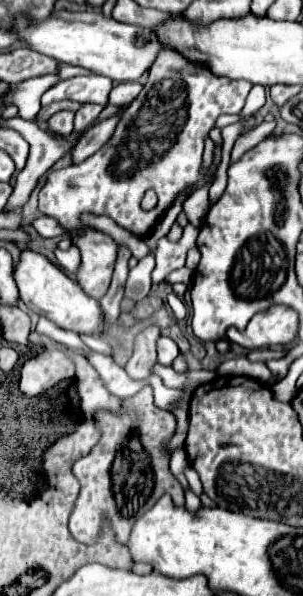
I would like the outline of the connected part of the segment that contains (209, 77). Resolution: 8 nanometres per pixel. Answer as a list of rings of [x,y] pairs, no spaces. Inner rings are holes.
[[[164,49],[158,53],[158,59],[152,63],[152,67],[148,71],[148,81],[144,83],[138,97],[128,105],[126,111],[120,113],[120,121],[118,121],[112,137],[108,139],[108,143],[98,153],[88,157],[86,161],[72,165],[68,171],[50,171],[46,185],[40,189],[38,211],[56,219],[60,223],[60,227],[64,227],[66,231],[80,231],[80,235],[72,235],[72,243],[80,249],[81,264],[76,278],[80,287],[86,291],[86,295],[90,295],[92,299],[100,299],[108,291],[114,263],[118,257],[118,245],[114,243],[114,239],[110,235],[106,235],[90,225],[84,225],[80,221],[80,215],[82,213],[108,215],[118,225],[122,225],[130,233],[134,233],[136,237],[148,237],[152,233],[154,225],[160,221],[160,217],[174,205],[174,201],[182,193],[190,195],[192,191],[208,185],[216,177],[222,147],[220,145],[214,147],[214,161],[208,169],[204,169],[202,167],[204,137],[214,127],[214,123],[220,115],[224,115],[224,113],[240,115],[250,87],[252,87],[252,83],[248,83],[248,81],[232,81],[232,79],[216,77],[206,67],[186,63],[186,59],[182,59],[182,55],[178,55],[176,51]],[[146,189],[156,189],[156,193],[158,193],[158,205],[152,211],[142,211],[142,207],[140,207],[140,201],[142,201]]]

